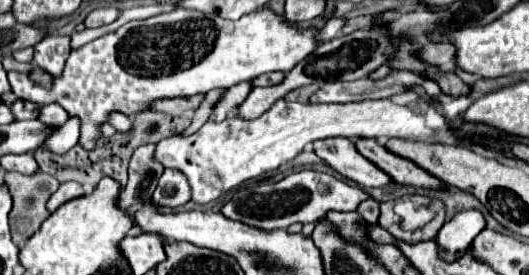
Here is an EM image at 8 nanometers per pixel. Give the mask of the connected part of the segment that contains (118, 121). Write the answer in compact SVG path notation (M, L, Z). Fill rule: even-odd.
M112 115L110 123L112 123L112 127L114 127L116 131L120 131L120 133L126 133L126 131L132 129L132 121L130 121L126 115Z

